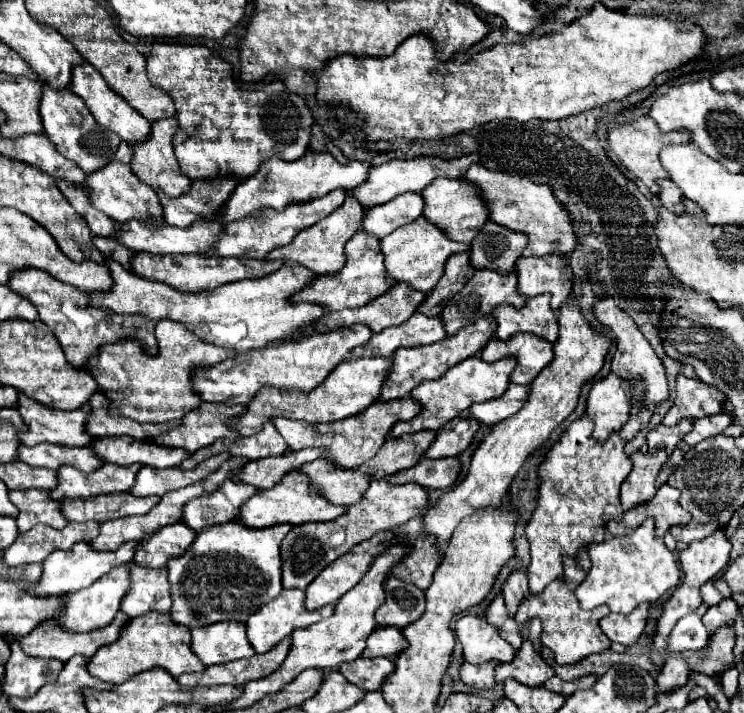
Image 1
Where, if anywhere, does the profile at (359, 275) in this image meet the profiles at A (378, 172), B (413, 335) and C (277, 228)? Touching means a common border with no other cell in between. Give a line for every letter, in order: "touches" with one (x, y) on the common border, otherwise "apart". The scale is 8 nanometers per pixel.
A: apart
B: apart
C: apart

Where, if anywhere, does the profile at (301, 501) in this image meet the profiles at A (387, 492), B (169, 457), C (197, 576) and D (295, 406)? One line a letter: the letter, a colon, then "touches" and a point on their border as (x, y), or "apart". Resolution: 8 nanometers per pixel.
A: touches (322, 521)
B: apart
C: touches (264, 527)
D: apart

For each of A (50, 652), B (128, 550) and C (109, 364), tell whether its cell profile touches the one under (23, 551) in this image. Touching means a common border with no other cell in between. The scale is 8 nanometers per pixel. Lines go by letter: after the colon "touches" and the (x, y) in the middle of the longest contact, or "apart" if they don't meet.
A: apart
B: touches (66, 549)
C: apart

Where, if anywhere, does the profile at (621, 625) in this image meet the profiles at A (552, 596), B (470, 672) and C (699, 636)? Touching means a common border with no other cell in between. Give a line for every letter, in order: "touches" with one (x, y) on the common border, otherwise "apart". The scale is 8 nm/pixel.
A: touches (601, 627)
B: apart
C: apart

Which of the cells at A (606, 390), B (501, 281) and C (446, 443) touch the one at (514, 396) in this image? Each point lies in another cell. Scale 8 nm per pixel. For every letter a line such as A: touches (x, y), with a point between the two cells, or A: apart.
A: apart
B: apart
C: touches (474, 416)

